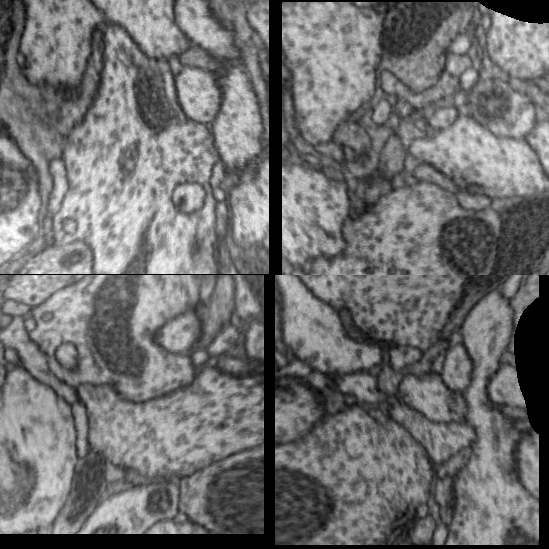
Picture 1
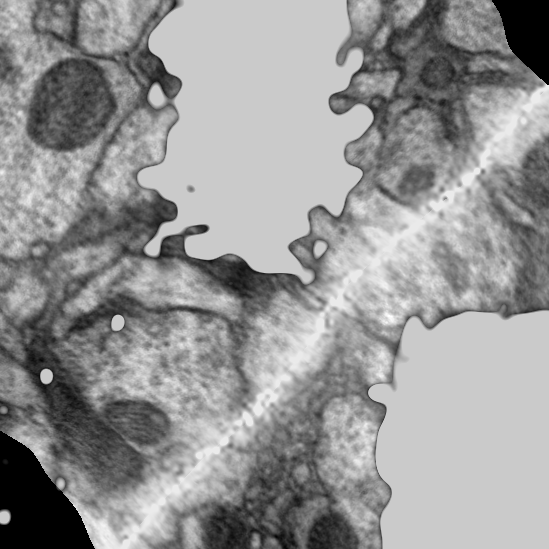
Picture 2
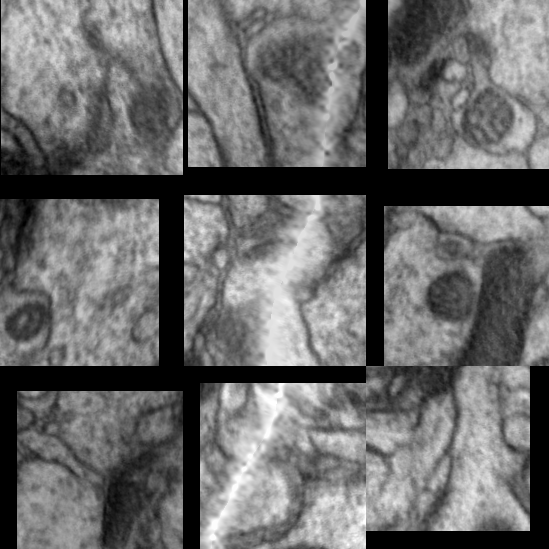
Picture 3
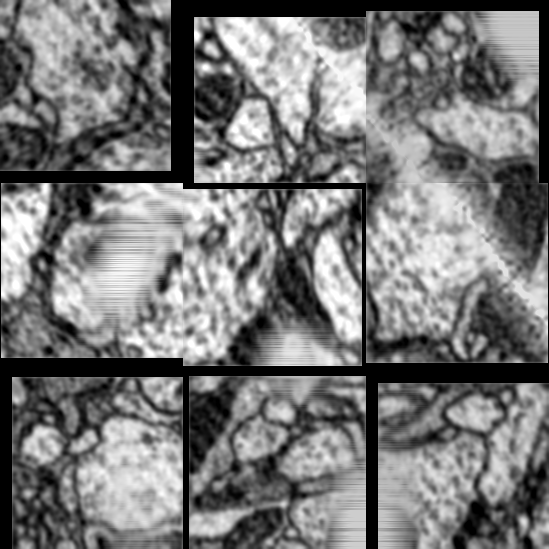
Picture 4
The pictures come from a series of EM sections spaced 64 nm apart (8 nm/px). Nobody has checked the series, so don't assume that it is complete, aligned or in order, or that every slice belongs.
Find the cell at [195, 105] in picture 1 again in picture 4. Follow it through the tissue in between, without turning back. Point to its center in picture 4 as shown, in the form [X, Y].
[251, 129]

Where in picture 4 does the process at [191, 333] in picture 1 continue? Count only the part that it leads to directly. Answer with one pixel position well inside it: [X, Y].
[207, 380]

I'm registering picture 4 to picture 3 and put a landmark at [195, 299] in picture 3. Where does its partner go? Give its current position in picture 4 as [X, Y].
[261, 248]

